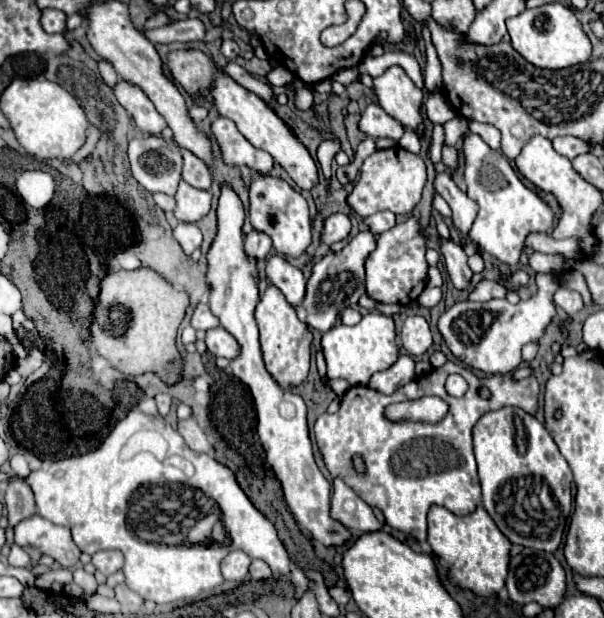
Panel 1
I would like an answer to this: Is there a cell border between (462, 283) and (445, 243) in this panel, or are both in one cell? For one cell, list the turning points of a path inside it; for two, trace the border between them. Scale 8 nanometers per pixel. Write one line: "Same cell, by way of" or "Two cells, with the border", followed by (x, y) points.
Same cell, by way of (460, 281), (458, 260)

